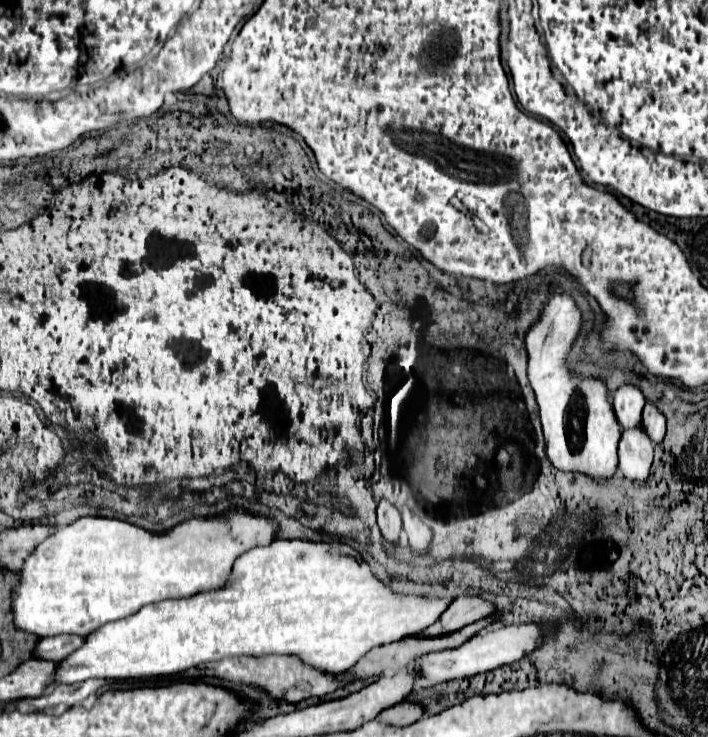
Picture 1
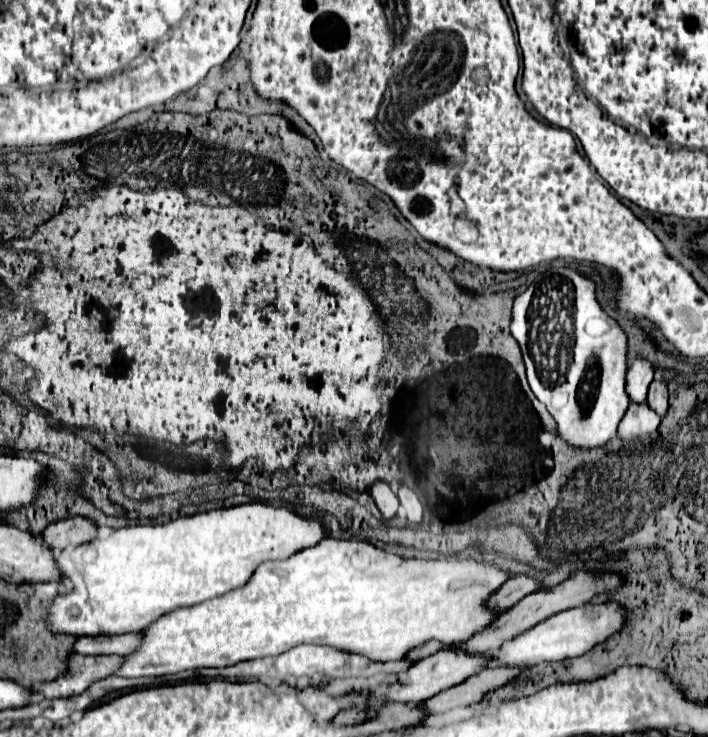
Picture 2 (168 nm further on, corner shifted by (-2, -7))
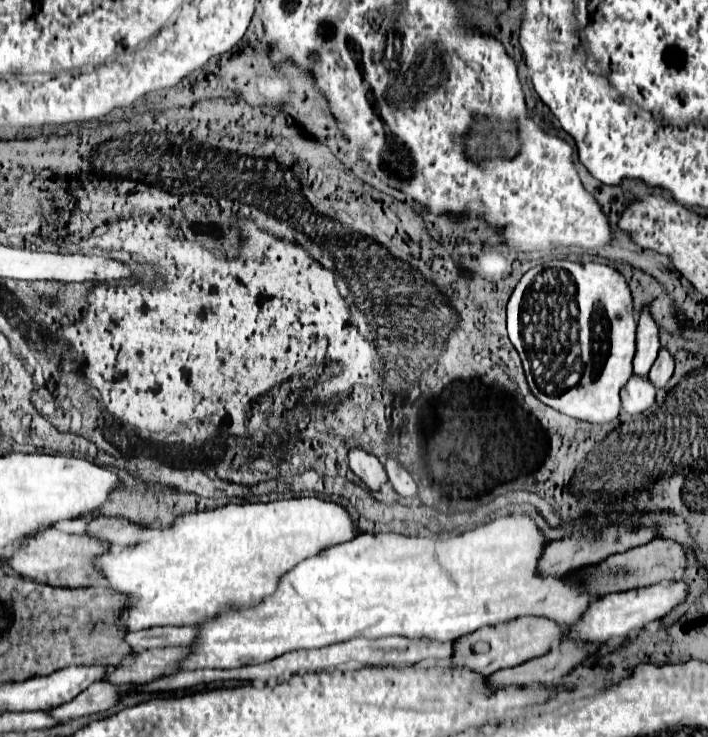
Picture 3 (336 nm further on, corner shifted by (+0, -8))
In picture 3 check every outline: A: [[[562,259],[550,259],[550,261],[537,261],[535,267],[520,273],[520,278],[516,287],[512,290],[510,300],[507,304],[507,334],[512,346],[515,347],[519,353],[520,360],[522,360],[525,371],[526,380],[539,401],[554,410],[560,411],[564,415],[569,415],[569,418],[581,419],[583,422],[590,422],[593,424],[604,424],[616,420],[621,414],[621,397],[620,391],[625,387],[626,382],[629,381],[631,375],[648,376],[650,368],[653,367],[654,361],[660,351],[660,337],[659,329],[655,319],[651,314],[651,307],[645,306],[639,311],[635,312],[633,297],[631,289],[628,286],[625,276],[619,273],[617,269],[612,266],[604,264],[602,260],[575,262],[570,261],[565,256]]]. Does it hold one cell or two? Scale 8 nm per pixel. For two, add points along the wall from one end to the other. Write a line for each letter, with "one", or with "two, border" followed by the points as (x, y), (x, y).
A: two, border (638, 313), (635, 335), (636, 348), (632, 359), (633, 374)

